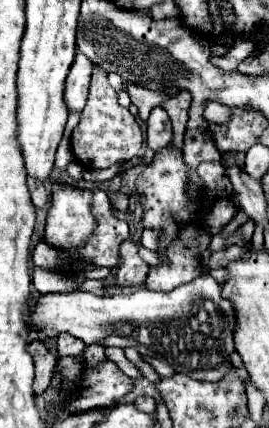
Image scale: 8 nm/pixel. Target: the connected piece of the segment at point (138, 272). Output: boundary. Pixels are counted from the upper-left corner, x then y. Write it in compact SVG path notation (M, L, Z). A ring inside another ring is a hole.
M125 238L119 246L119 264L115 268L115 280L113 286L119 288L137 288L145 284L147 278L147 262L141 260L137 254L137 242L131 238Z

